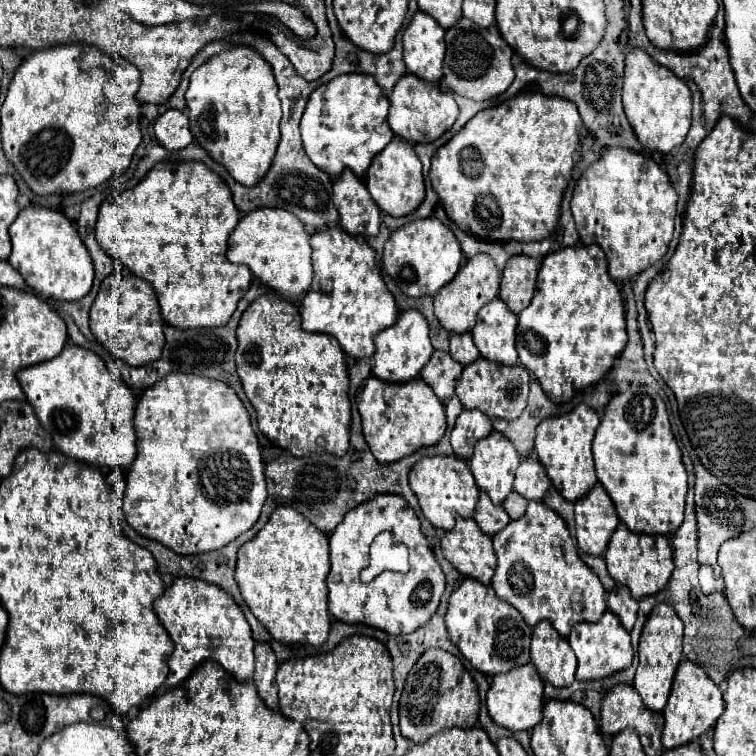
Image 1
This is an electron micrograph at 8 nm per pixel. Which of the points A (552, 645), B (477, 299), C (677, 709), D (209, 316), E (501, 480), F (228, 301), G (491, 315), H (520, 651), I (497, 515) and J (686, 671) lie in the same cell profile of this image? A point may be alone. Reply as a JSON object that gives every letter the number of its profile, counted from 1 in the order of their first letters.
{"A":1,"B":2,"C":3,"D":4,"E":5,"F":4,"G":6,"H":7,"I":8,"J":3}

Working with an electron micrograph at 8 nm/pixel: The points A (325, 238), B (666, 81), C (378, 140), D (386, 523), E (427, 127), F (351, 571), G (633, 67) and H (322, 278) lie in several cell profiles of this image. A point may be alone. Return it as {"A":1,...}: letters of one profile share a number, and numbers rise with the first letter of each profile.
{"A":1,"B":2,"C":3,"D":4,"E":5,"F":4,"G":2,"H":1}

